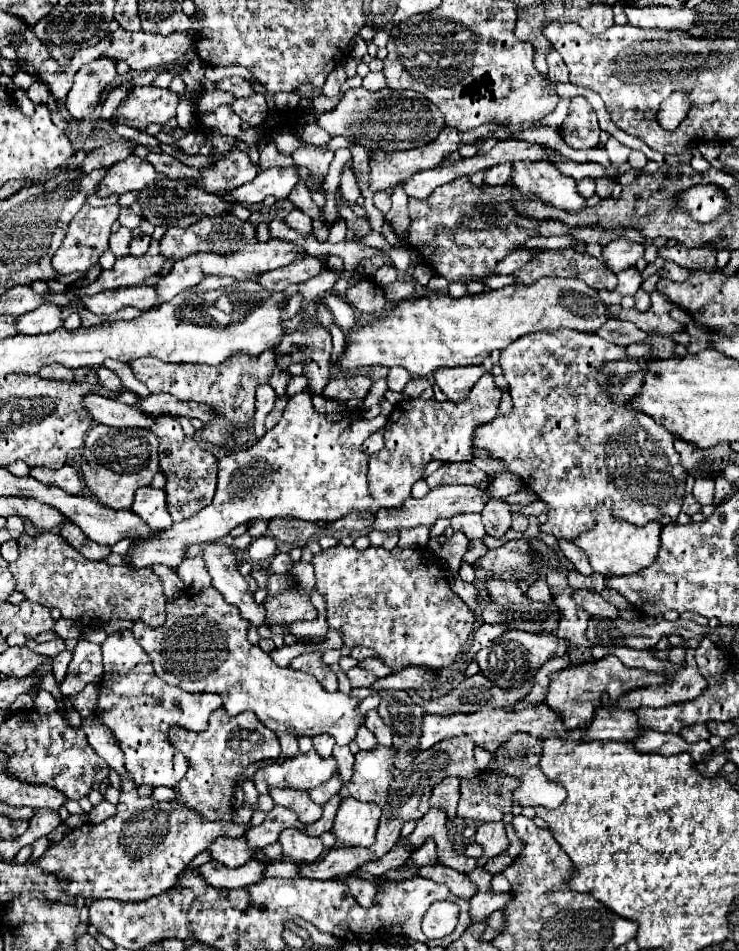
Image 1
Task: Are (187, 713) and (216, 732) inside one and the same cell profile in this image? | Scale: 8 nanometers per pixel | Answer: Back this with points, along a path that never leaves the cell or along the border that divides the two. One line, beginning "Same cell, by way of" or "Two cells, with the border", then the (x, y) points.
Two cells, with the border (168, 733), (172, 726), (183, 727), (183, 729), (194, 732), (204, 731), (209, 726), (211, 715), (217, 709), (223, 707)

